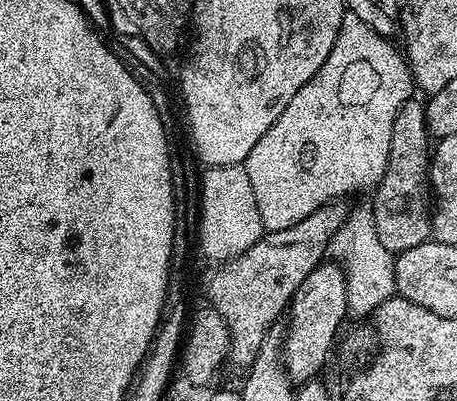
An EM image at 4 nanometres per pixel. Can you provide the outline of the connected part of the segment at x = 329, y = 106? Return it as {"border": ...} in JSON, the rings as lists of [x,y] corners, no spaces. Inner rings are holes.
{"border":[[[344,16],[341,31],[337,35],[337,43],[333,43],[333,51],[329,51],[329,59],[321,63],[321,71],[317,71],[317,75],[313,75],[313,79],[309,79],[309,83],[305,83],[305,87],[301,87],[301,91],[297,91],[297,95],[289,99],[289,107],[281,111],[281,119],[273,123],[271,130],[255,144],[253,151],[249,151],[247,156],[245,168],[249,175],[249,183],[253,183],[253,195],[257,195],[257,211],[261,211],[264,230],[281,231],[285,227],[293,227],[293,223],[301,223],[301,219],[313,215],[313,211],[328,205],[330,201],[346,198],[348,196],[346,193],[355,193],[358,189],[370,190],[375,187],[386,171],[390,155],[390,136],[393,135],[393,121],[397,118],[402,104],[413,97],[411,89],[413,90],[413,78],[406,56],[400,50],[398,53],[393,42],[386,41],[377,30],[370,29],[361,18]]]}

